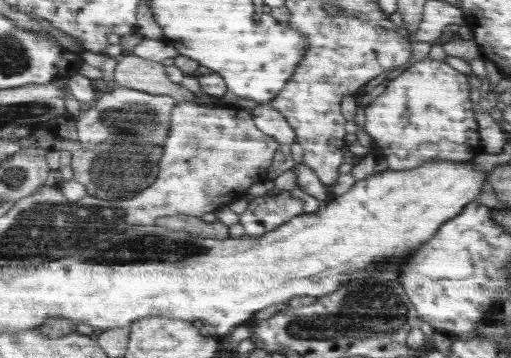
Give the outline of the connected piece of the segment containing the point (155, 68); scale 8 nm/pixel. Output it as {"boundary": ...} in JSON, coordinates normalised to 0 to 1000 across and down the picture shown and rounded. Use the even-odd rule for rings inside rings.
{"boundary":[[[262,151],[237,154],[231,165],[223,196],[223,229],[231,240],[282,260],[341,271],[348,285],[384,282],[384,260],[333,223],[317,176]]]}

